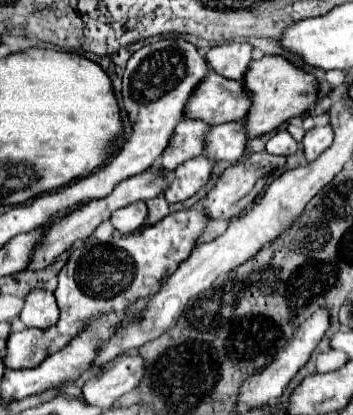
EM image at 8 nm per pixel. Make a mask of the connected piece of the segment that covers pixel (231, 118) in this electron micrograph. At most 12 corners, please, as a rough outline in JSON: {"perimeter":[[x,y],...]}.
{"perimeter":[[216,72],[190,94],[184,118],[216,126],[242,120],[242,82]]}

